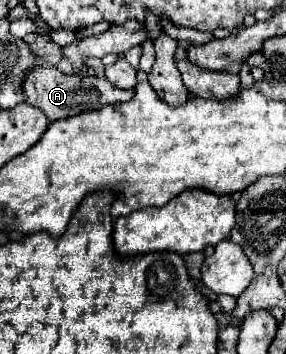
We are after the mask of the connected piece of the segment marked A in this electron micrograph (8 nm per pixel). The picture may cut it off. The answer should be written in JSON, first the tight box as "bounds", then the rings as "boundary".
{"bounds":[23,66,133,122],"boundary":[[[35,66],[31,68],[25,78],[23,78],[23,94],[27,102],[35,108],[39,108],[51,122],[69,118],[81,112],[97,110],[107,104],[117,104],[117,102],[127,102],[133,98],[133,90],[117,90],[109,86],[109,82],[99,80],[99,78],[83,78],[83,76],[69,76],[63,74],[57,66]]]}

